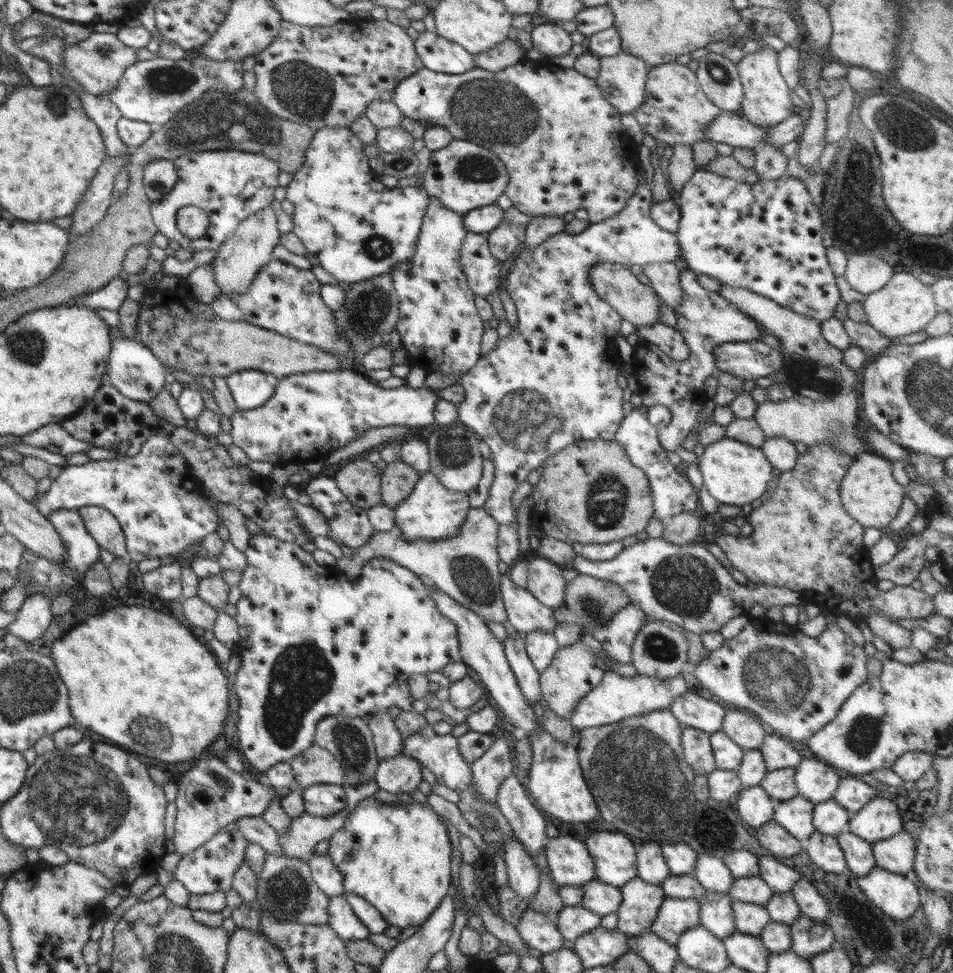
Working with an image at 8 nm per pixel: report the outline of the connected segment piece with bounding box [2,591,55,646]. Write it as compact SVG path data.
M31 592L16 614L16 620L6 626L2 634L14 634L22 638L23 646L38 640L55 619L50 604L51 600L46 593Z

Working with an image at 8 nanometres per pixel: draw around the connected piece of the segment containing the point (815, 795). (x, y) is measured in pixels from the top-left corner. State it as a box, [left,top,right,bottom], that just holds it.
[794,758,839,804]

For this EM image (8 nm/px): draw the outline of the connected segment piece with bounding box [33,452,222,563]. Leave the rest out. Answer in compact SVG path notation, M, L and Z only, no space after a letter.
M139 452L136 456L119 456L114 461L92 461L83 466L64 467L60 476L52 481L50 488L33 500L42 516L47 519L53 512L59 510L78 509L82 506L98 506L111 512L122 527L129 561L140 562L146 558L162 558L176 556L188 546L203 540L206 535L216 533L221 522L214 511L213 504L217 502L202 486L201 481L194 476L180 476L170 470L168 462L160 462L158 456L146 456Z

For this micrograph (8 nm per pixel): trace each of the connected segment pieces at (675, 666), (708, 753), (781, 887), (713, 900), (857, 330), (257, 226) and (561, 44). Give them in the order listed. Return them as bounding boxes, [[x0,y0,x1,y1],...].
[[631,619,688,679],[681,726,717,776],[759,856,801,894],[697,892,737,938],[842,316,891,361],[210,206,281,300],[531,23,573,57]]

